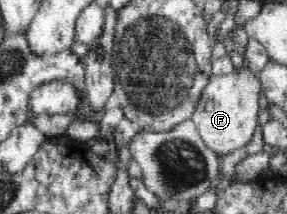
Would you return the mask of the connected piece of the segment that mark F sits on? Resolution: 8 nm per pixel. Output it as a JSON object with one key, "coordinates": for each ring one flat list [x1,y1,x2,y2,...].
{"coordinates":[[236,68,229,74,212,74,192,114,197,130,209,148,221,157,246,146,257,130,259,102,263,94,261,70]]}

